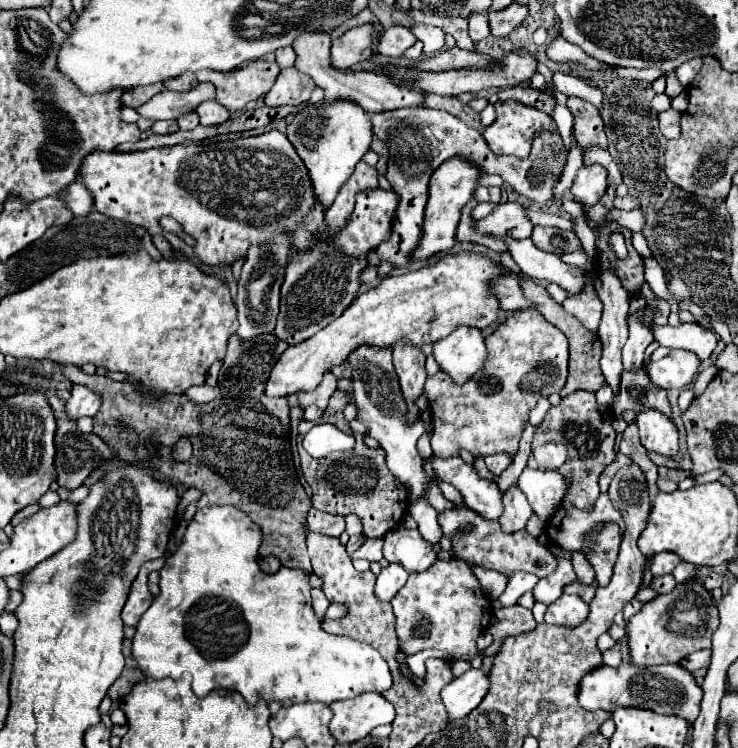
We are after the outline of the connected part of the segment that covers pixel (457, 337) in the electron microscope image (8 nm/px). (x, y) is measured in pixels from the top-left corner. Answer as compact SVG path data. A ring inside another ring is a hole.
M457 327L447 339L433 345L433 355L455 383L463 383L483 367L487 355L485 339L475 327Z

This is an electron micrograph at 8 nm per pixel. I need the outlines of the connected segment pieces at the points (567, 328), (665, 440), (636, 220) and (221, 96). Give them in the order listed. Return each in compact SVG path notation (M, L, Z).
M519 279L519 285L523 289L523 295L525 299L529 299L531 303L535 303L539 307L539 313L549 321L553 323L559 331L565 333L565 337L569 339L569 375L567 375L567 383L565 387L561 389L561 395L569 395L569 393L575 393L575 391L591 391L597 392L601 387L607 385L603 374L600 369L601 358L601 345L599 345L599 339L595 333L587 333L587 329L583 329L583 325L579 325L579 321L575 321L575 317L571 317L569 313L563 311L561 305L557 305L545 291L543 285L539 283L533 283L531 279Z
M647 411L637 415L639 439L647 451L661 453L665 457L675 457L679 451L679 433L675 423L671 423L659 411Z
M635 209L635 211L621 211L621 215L617 215L617 211L609 211L605 215L605 221L615 221L631 231L641 231L643 225L645 225L645 215L641 209Z
M253 61L231 71L199 71L199 81L213 81L217 101L231 113L239 111L253 99L268 93L279 75L279 65L269 61Z

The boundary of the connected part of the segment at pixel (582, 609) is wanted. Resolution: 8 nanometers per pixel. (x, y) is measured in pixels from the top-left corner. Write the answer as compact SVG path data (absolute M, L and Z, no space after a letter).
M563 595L549 605L545 613L545 623L559 627L577 627L587 619L587 615L589 615L587 603L583 603L575 595Z

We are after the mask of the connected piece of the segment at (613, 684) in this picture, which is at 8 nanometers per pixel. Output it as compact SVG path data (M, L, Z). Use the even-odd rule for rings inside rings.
M621 663L619 667L599 665L583 675L579 681L577 699L585 711L603 709L607 713L613 713L617 707L639 707L651 709L653 713L661 715L677 715L687 723L693 723L699 715L703 689L697 685L695 677L681 665L663 663L653 667L637 667L633 663Z

